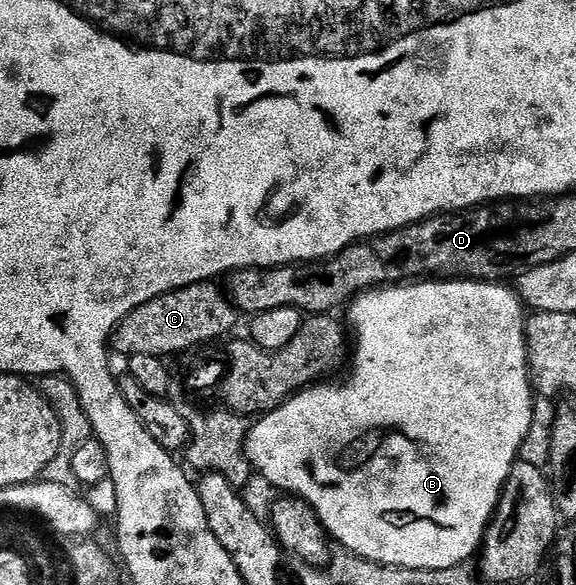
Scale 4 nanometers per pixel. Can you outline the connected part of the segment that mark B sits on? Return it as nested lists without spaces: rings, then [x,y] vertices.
[[[415,279],[359,293],[348,305],[354,366],[346,381],[339,385],[314,383],[289,397],[279,409],[261,414],[255,420],[258,422],[249,426],[244,448],[256,473],[268,479],[283,494],[293,495],[299,501],[310,504],[323,529],[335,542],[338,540],[348,552],[354,553],[355,558],[396,567],[442,569],[470,561],[479,552],[486,528],[494,518],[494,508],[502,498],[502,488],[515,461],[519,460],[521,445],[532,425],[536,396],[530,384],[530,365],[526,362],[527,314],[517,292],[502,285],[505,284],[461,279]]]

